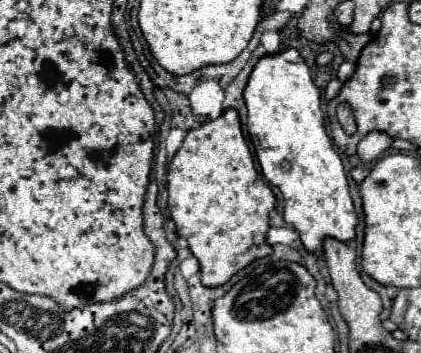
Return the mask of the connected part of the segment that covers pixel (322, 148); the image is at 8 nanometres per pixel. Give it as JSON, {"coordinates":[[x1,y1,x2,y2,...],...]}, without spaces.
{"coordinates":[[286,49,278,55,262,57,244,89,244,101,248,107,248,133,256,149,256,157,266,181,276,185,286,201,284,221,290,223,298,233,308,253,324,257,324,239,332,237,342,243,356,239,358,213,354,209,352,197,348,193,346,169,334,151,334,145,324,127,324,113,320,107,320,93,312,83,308,65,302,61,296,49]]}

